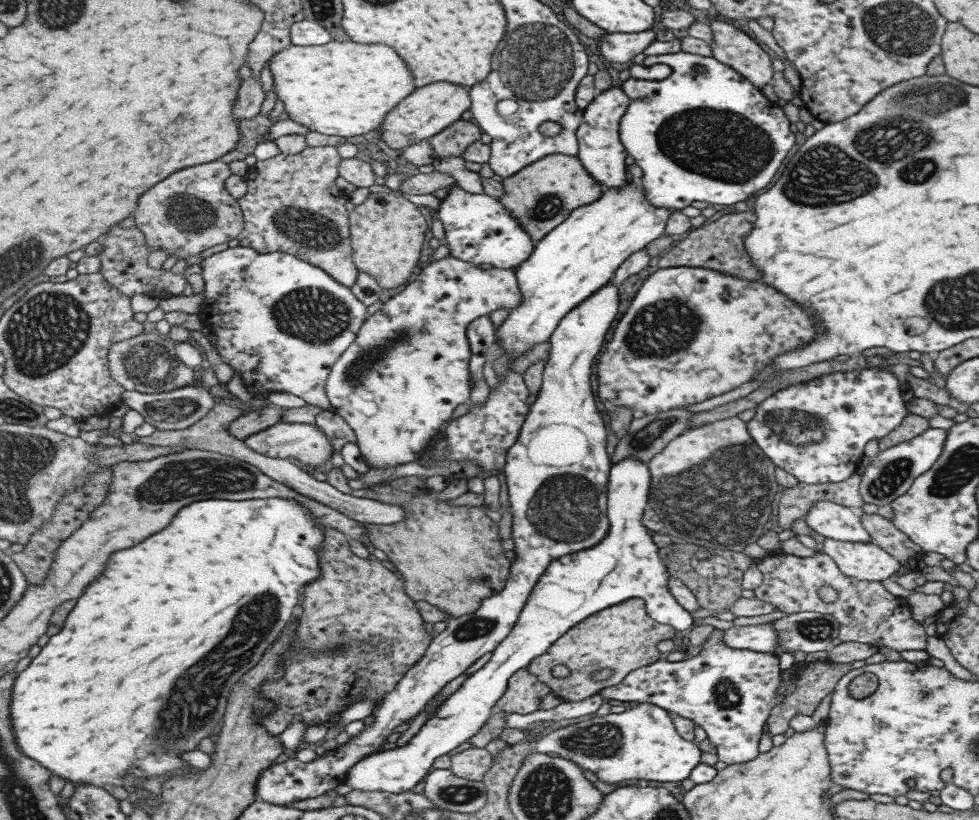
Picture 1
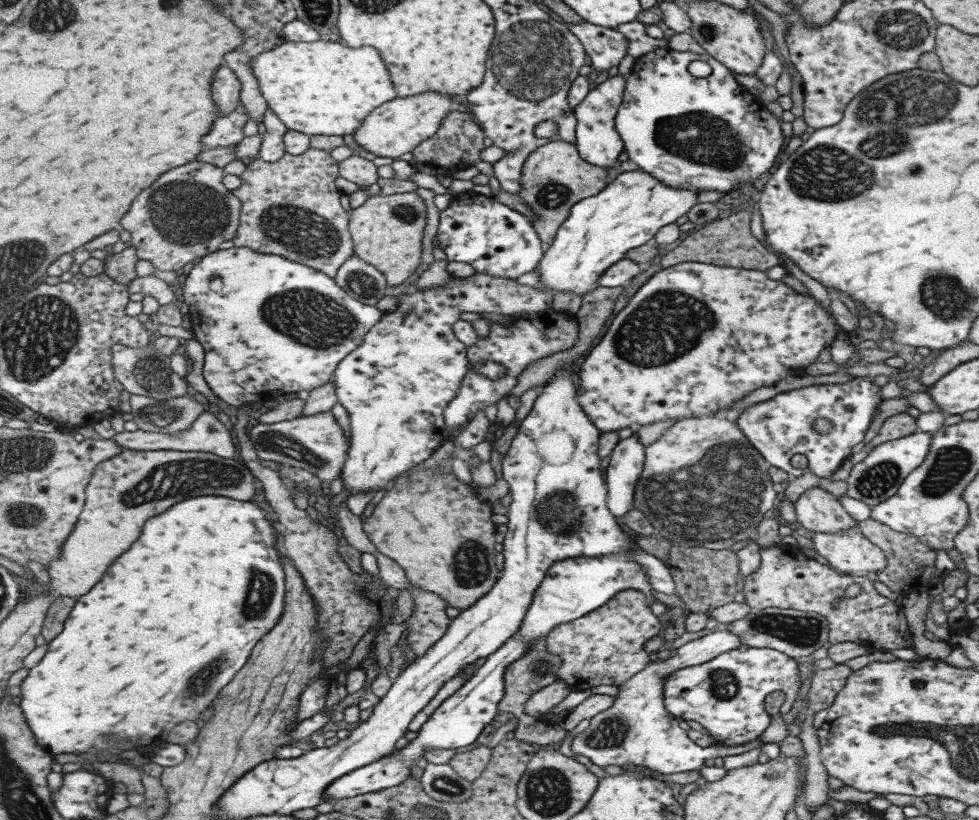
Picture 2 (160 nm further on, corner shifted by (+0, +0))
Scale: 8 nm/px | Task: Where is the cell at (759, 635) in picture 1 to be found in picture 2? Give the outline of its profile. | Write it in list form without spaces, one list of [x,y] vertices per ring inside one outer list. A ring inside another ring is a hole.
[[[717,630],[703,635],[697,639],[683,643],[675,649],[675,654],[668,657],[665,660],[651,660],[649,661],[638,673],[633,674],[626,681],[617,685],[618,692],[614,694],[613,702],[609,708],[598,712],[595,716],[589,719],[589,725],[579,735],[575,735],[571,741],[570,750],[575,754],[586,756],[601,768],[604,766],[625,766],[625,764],[633,764],[635,766],[645,766],[645,768],[651,770],[651,772],[657,772],[657,774],[668,775],[677,774],[681,772],[699,771],[703,762],[707,758],[717,758],[717,756],[731,756],[747,752],[753,748],[756,748],[761,744],[760,740],[751,740],[751,742],[744,742],[743,744],[737,744],[733,746],[723,746],[720,743],[714,743],[707,748],[701,748],[697,746],[686,735],[686,731],[679,727],[679,719],[669,714],[665,710],[663,704],[663,689],[664,678],[669,676],[672,672],[685,668],[686,666],[695,666],[696,664],[703,664],[712,658],[715,658],[722,652],[737,648],[740,644],[740,640],[730,632],[726,630]]]

